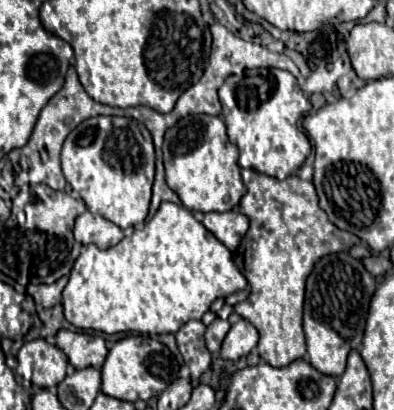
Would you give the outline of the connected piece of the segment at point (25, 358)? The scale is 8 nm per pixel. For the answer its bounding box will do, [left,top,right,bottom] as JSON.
[16,338,66,388]

